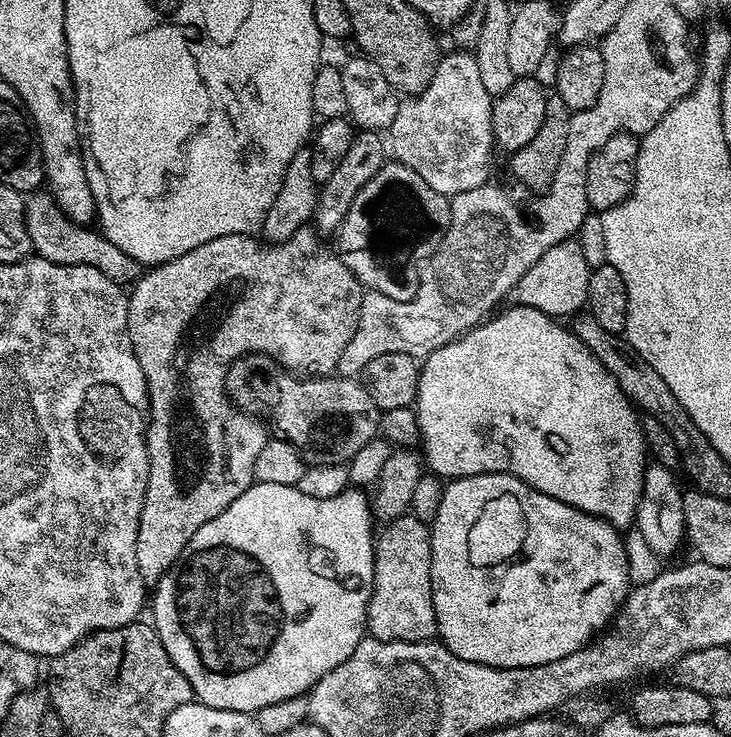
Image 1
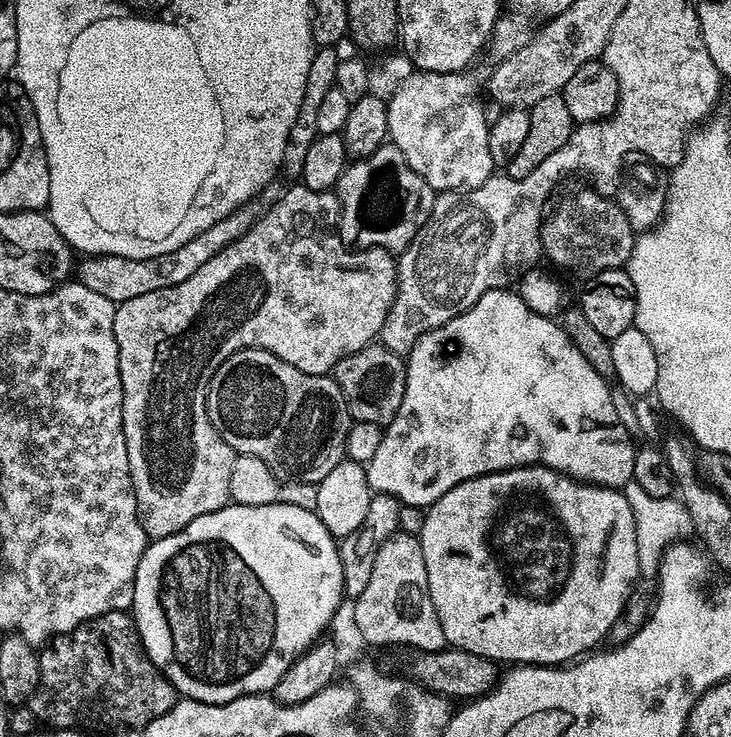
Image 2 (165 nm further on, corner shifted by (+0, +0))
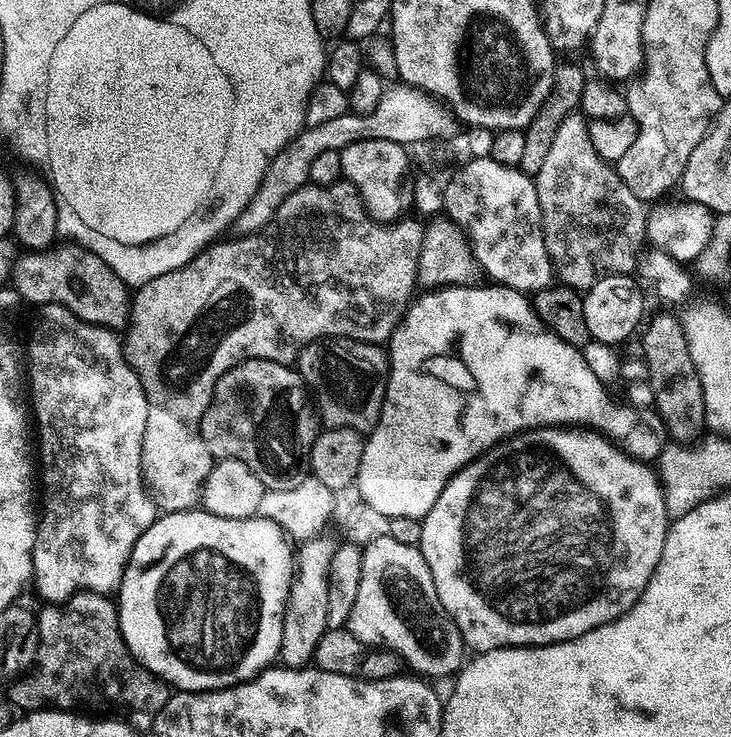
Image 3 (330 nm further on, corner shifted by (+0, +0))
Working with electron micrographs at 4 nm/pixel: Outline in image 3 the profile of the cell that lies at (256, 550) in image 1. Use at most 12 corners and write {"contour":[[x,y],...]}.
{"contour":[[259,514],[157,515],[122,638],[173,689],[277,663],[298,560]]}

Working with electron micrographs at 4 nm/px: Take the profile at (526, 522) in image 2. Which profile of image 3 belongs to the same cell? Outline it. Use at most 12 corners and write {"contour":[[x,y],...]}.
{"contour":[[597,432],[470,461],[418,547],[465,649],[626,614],[660,478]]}

